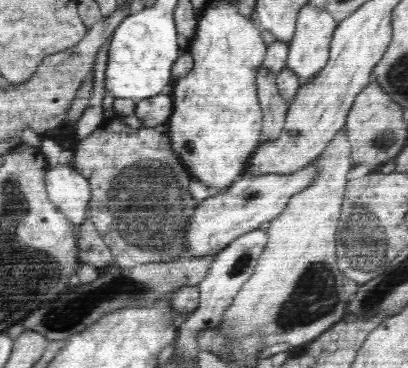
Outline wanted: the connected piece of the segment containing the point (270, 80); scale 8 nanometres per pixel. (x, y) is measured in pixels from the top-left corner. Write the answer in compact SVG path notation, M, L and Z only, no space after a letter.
M262 65L256 72L258 95L260 95L260 105L263 112L264 131L262 131L262 141L275 140L285 126L289 103L287 103L278 91L276 85L277 73L268 70Z

